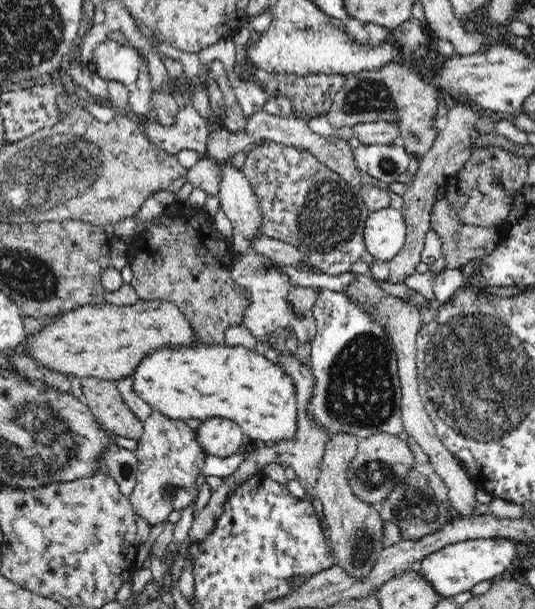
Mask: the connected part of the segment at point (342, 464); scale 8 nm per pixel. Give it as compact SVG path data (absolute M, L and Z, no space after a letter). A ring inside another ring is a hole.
M352 436L329 437L315 487L316 497L322 504L325 522L330 530L329 539L336 564L352 577L363 577L370 573L381 550L384 550L384 520L377 506L361 500L348 481L348 469L357 456L359 442Z

